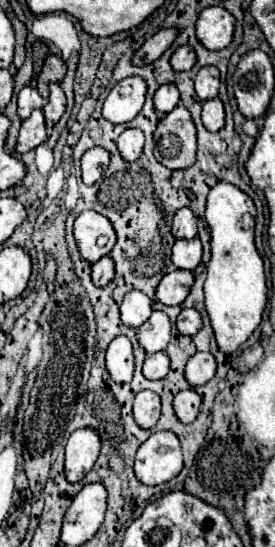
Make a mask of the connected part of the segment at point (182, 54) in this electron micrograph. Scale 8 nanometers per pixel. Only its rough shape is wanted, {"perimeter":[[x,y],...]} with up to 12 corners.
{"perimeter":[[180,46],[172,54],[174,70],[190,70],[196,64],[192,46]]}

